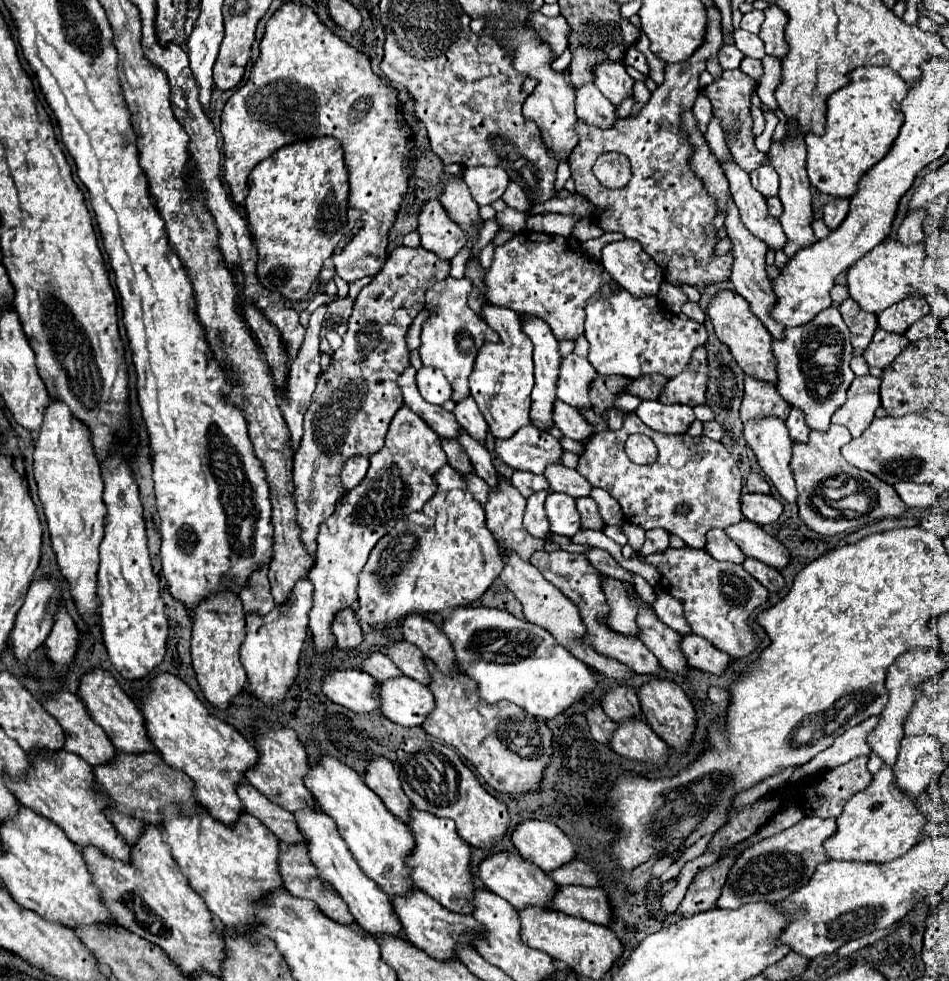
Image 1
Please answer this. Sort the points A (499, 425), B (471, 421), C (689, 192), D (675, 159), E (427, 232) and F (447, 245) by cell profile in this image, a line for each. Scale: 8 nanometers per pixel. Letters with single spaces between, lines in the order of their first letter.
A
B
C D
E F

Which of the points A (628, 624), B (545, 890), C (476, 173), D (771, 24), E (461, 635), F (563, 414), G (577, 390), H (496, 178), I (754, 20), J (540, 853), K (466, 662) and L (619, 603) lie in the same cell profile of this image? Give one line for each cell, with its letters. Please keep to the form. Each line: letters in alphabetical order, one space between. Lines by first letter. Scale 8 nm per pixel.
A L
B
C H
D
E K
F
G
I
J

